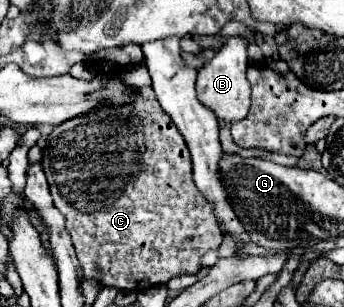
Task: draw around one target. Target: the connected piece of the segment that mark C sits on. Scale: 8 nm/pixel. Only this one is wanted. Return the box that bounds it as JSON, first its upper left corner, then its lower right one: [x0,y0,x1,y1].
[41,93,221,291]

